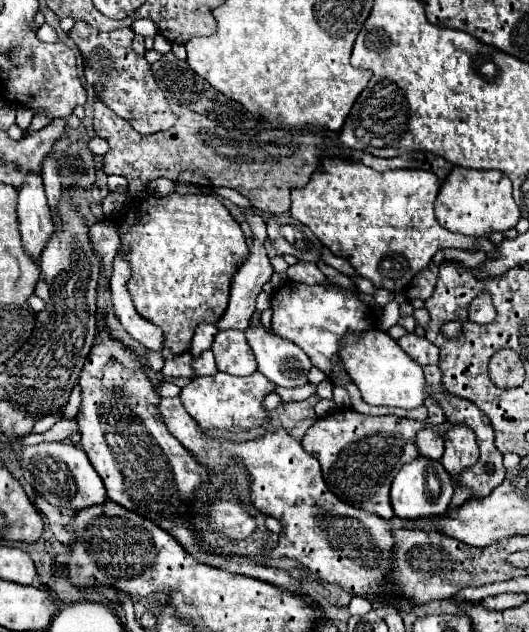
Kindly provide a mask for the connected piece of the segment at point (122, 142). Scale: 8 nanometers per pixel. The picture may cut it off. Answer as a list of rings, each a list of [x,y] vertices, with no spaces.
[[[96,84],[94,86],[96,98],[94,98],[94,118],[92,118],[92,126],[96,136],[104,138],[110,146],[110,150],[104,154],[102,160],[102,170],[106,174],[118,174],[124,178],[138,178],[142,182],[152,182],[156,178],[168,178],[172,182],[186,182],[186,184],[198,184],[198,186],[210,186],[210,188],[234,188],[240,194],[244,194],[246,198],[250,198],[252,206],[258,208],[260,212],[264,212],[266,216],[280,216],[286,214],[290,210],[290,190],[294,188],[302,188],[308,184],[310,180],[310,172],[316,170],[318,164],[318,150],[326,150],[332,156],[342,156],[342,152],[332,144],[322,140],[320,132],[306,132],[306,130],[248,130],[248,132],[240,132],[240,130],[226,130],[222,126],[218,126],[216,122],[208,120],[202,114],[196,114],[192,110],[178,110],[176,112],[176,124],[170,130],[164,132],[154,132],[154,134],[140,134],[136,132],[130,122],[126,122],[124,118],[120,118],[116,112],[112,112],[102,100],[100,100],[100,92],[102,86]]]

